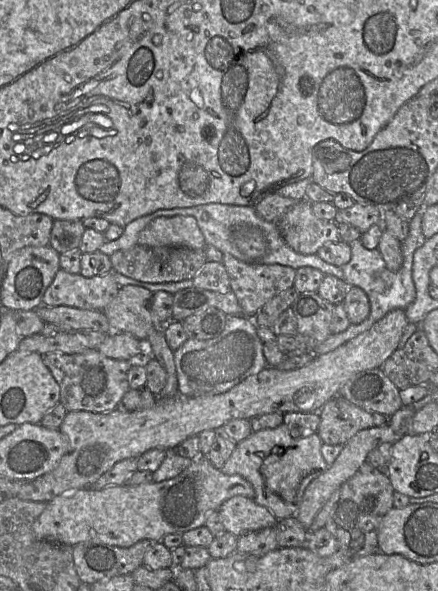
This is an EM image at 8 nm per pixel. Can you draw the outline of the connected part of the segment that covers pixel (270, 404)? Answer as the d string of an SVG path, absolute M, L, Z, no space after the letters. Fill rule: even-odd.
M392 310L369 330L330 352L314 355L308 364L299 369L282 371L266 367L225 393L197 397L177 393L171 397L158 397L152 407L137 411L121 411L116 408L105 413L83 410L67 412L60 431L67 437L68 447L59 464L41 477L24 483L16 497L48 503L67 491L89 488L121 460L139 458L143 453L156 448L172 450L202 431L218 431L231 420L250 420L273 412L318 412L325 403L338 396L340 388L354 375L380 368L401 347L407 323L403 310Z

